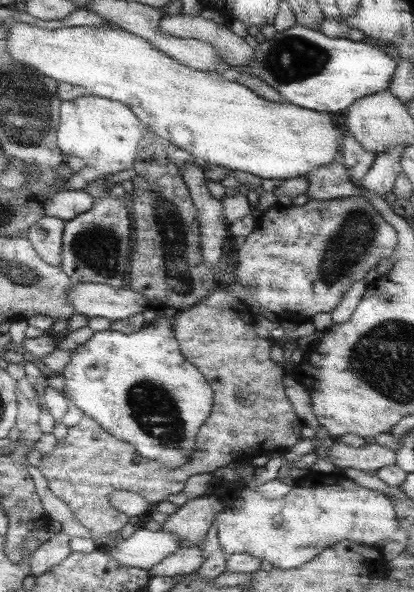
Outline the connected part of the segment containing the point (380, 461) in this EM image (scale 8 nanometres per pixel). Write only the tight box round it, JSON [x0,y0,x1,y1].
[328,440,396,475]

